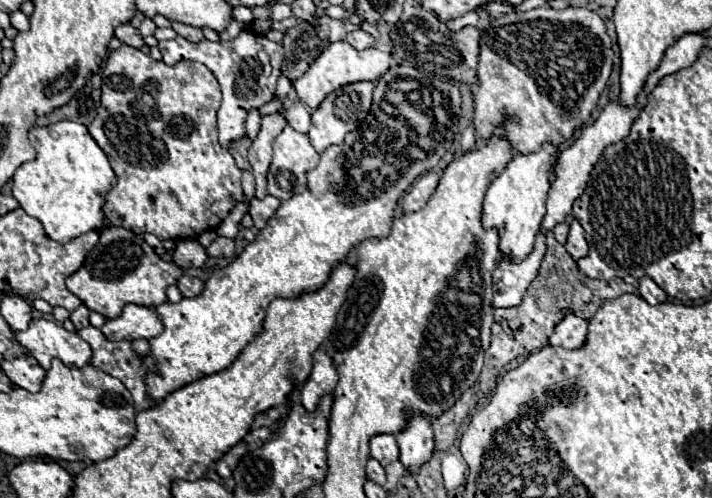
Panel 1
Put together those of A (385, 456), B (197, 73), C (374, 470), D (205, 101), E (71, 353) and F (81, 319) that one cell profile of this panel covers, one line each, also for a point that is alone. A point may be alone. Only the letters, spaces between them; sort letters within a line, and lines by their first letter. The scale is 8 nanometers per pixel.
A
B D
C
E
F

